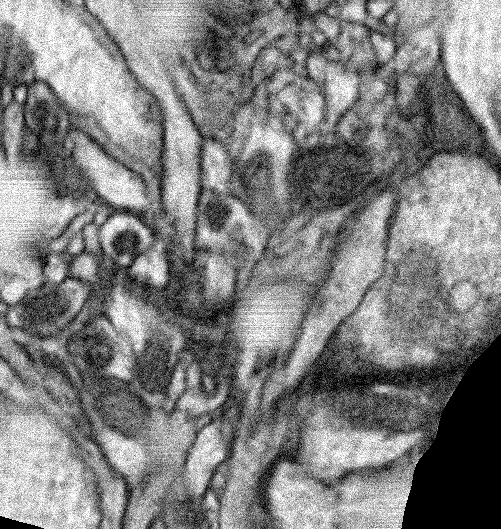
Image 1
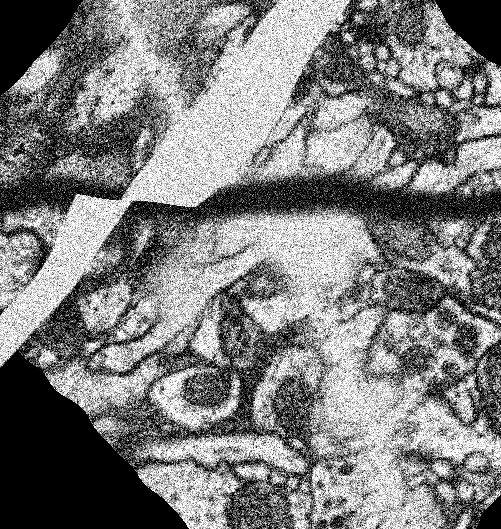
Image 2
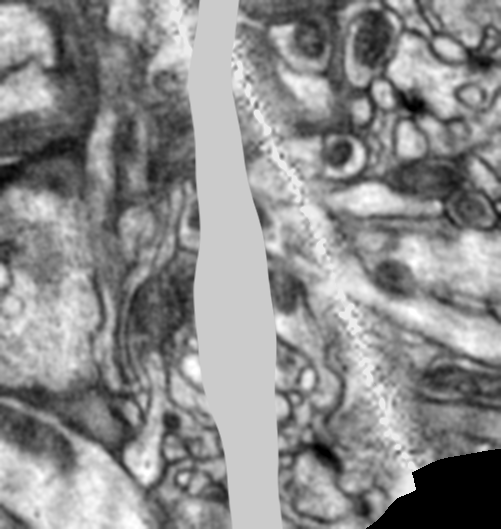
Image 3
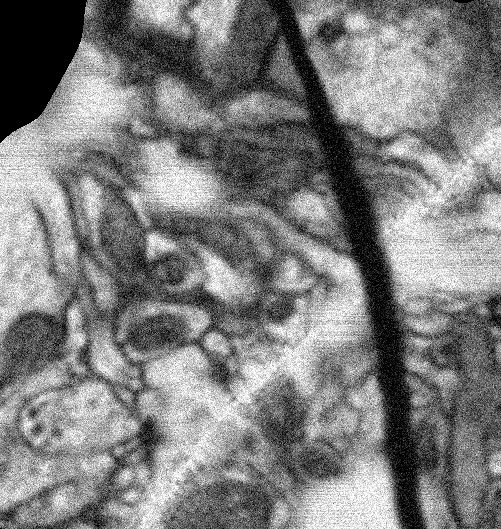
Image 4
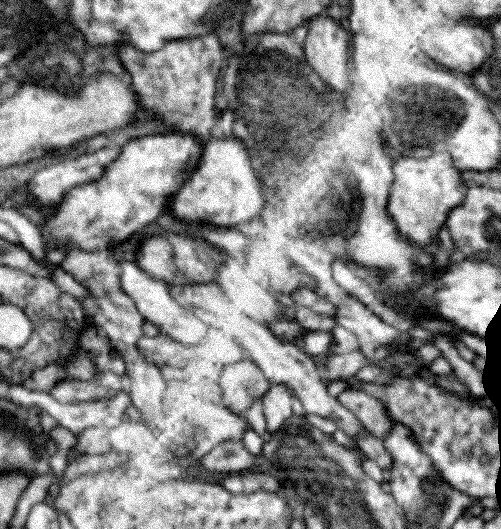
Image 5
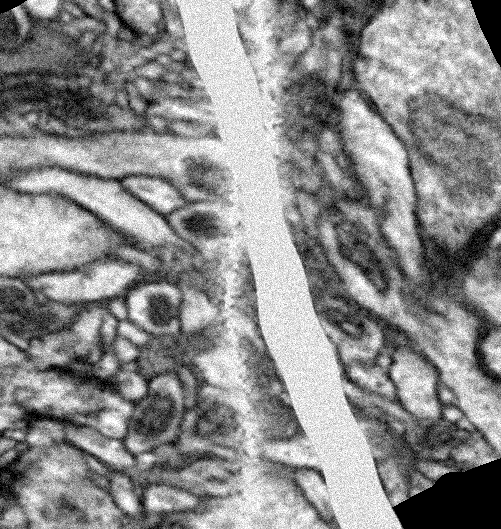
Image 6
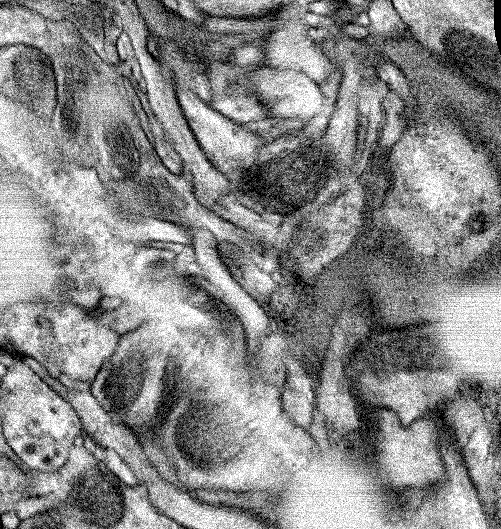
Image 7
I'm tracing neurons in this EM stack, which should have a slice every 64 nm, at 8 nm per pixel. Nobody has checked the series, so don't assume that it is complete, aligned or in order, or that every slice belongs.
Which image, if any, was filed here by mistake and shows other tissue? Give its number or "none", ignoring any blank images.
5

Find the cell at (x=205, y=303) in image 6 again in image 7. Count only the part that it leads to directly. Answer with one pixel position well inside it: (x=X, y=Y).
(x=185, y=264)

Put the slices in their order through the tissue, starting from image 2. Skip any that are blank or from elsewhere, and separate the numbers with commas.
2, 7, 4, 3, 1, 6

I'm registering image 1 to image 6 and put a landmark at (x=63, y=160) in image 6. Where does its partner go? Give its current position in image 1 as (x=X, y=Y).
(x=177, y=85)

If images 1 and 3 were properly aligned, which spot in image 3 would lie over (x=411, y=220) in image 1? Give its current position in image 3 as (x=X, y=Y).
(x=88, y=314)

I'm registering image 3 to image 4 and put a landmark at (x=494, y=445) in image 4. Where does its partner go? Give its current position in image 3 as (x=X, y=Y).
(x=455, y=442)

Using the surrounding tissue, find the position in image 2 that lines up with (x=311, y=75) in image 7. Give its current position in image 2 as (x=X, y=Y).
(x=351, y=119)

